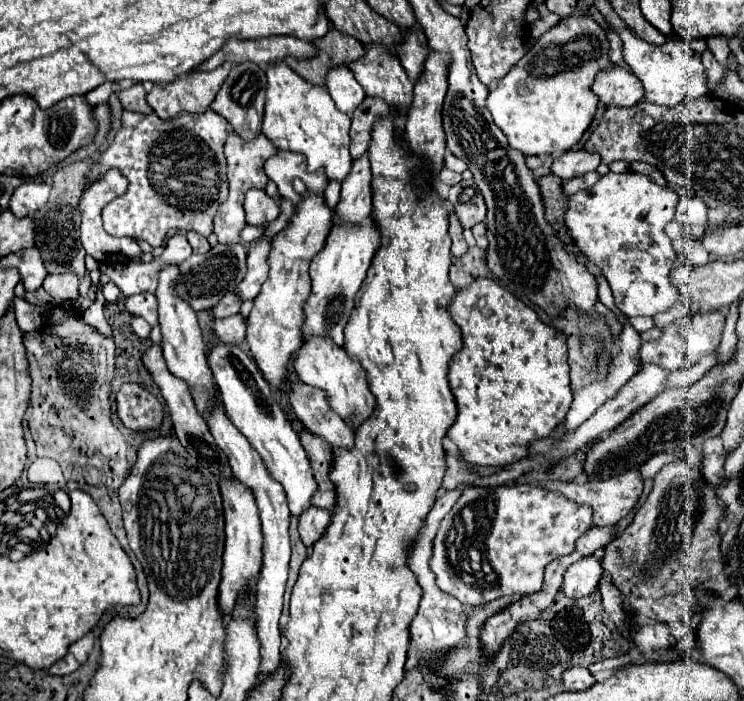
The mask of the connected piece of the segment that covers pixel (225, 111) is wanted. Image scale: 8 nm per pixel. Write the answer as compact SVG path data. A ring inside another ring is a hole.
M242 62L242 64L232 66L228 78L224 80L224 84L222 84L220 92L216 94L216 100L210 104L210 108L214 112L218 112L242 140L254 140L260 134L264 100L266 100L266 74L264 74L264 70L258 64Z

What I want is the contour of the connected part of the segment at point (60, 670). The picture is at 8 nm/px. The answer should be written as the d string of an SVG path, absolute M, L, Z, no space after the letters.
M68 652L68 656L64 656L62 660L58 660L58 664L52 664L50 666L50 674L54 676L66 676L66 674L72 674L74 670L80 668L80 662Z

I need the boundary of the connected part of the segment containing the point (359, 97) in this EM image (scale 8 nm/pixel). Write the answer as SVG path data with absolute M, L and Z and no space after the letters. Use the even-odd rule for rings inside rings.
M346 66L330 68L326 74L326 88L334 100L334 104L348 116L358 108L358 104L364 100L362 86L354 80L354 74Z

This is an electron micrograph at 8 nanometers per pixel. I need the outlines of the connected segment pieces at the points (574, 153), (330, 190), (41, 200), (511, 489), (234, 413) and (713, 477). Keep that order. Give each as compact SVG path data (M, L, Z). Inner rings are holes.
M570 150L566 154L560 154L552 162L552 174L556 174L562 180L570 180L574 176L584 176L586 172L596 170L600 164L600 156L596 152L586 150Z
M330 180L328 182L328 186L324 190L324 198L326 198L326 202L328 202L330 208L336 208L338 198L340 198L340 182L338 180Z
M24 182L24 184L20 184L20 186L12 192L8 210L10 210L16 218L32 216L38 208L42 208L42 204L46 204L48 194L50 194L50 186L48 186L48 184Z
M514 484L498 488L466 488L452 510L440 522L438 534L432 542L432 558L428 566L436 576L438 588L452 594L462 604L482 606L508 594L530 596L542 590L544 568L552 560L572 554L576 540L590 526L592 508L588 504L576 504L558 492L550 492L540 486Z
M218 344L216 348L212 348L208 360L210 360L210 370L214 372L214 380L222 392L222 406L226 416L246 436L250 446L260 454L268 474L282 484L290 514L298 518L312 506L310 500L316 494L318 484L312 476L312 468L300 444L300 438L294 434L290 420L286 418L278 400L274 398L270 384L266 384L256 362L238 346Z
M706 454L706 456L702 458L702 464L700 464L702 478L708 480L712 486L718 484L718 480L722 480L722 464L724 464L724 456Z

